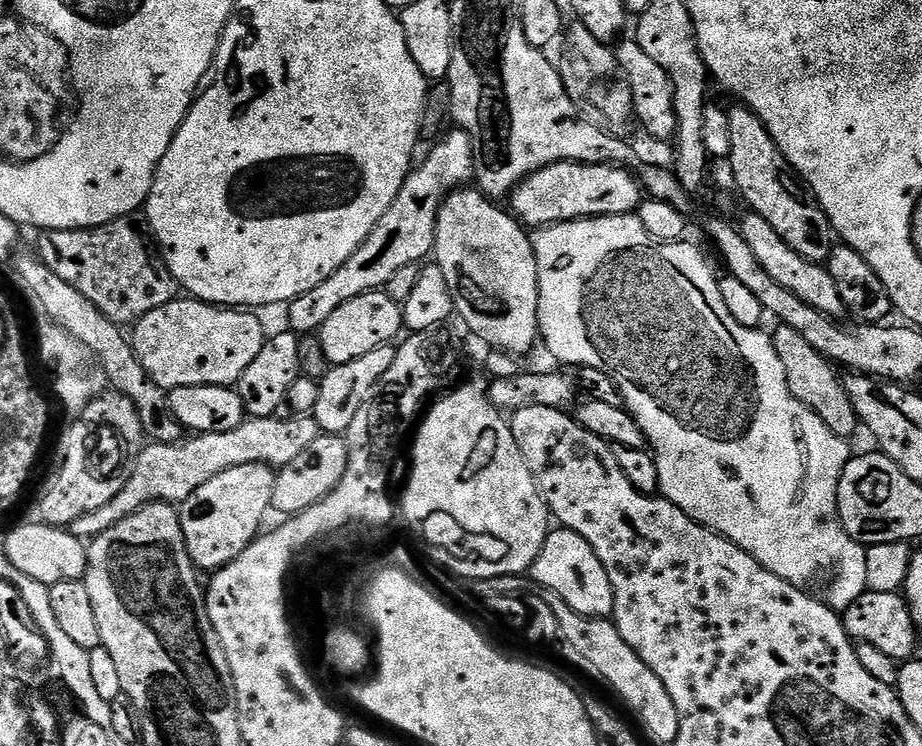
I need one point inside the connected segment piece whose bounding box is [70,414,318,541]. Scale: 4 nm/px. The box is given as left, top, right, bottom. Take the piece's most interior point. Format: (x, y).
(169, 473)

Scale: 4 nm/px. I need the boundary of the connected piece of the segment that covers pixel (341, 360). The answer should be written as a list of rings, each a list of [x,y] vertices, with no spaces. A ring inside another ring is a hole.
[[[377,290],[358,294],[358,298],[350,298],[350,302],[338,306],[338,310],[334,310],[334,314],[330,314],[330,318],[326,318],[326,322],[320,328],[318,335],[322,342],[322,350],[326,350],[329,365],[334,365],[354,362],[354,358],[362,358],[362,354],[370,354],[370,350],[374,350],[378,346],[392,344],[395,341],[395,336],[402,332],[403,328],[403,307],[398,302],[394,302],[394,298],[390,298],[387,291]]]

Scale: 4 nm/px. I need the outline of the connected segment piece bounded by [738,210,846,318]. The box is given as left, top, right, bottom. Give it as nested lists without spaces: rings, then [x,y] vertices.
[[[751,210],[745,211],[745,213],[745,216],[738,220],[738,227],[742,238],[746,238],[750,250],[754,250],[754,258],[758,258],[762,270],[766,270],[766,274],[770,274],[770,278],[774,278],[774,282],[786,286],[786,290],[790,290],[790,294],[802,298],[802,302],[806,302],[808,306],[814,306],[816,310],[822,310],[822,314],[833,318],[843,317],[846,309],[842,302],[842,294],[838,294],[838,286],[834,286],[834,278],[830,278],[827,267],[824,264],[810,262],[806,258],[802,258],[802,254],[790,250],[790,246],[786,246],[786,242],[782,242],[782,238],[778,238],[778,234],[774,234],[774,230],[766,222],[766,218],[762,218]]]

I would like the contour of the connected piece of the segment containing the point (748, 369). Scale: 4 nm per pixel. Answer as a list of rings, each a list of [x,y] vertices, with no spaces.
[[[636,214],[593,216],[587,220],[550,224],[541,227],[531,237],[531,241],[538,266],[538,318],[542,344],[548,347],[548,352],[554,359],[561,360],[564,364],[602,370],[613,376],[621,385],[633,384],[636,387],[634,415],[656,458],[659,495],[678,506],[678,510],[682,510],[703,528],[725,536],[727,540],[746,550],[746,554],[754,557],[763,568],[778,574],[778,578],[790,582],[796,588],[809,586],[808,584],[814,583],[823,572],[832,572],[832,585],[828,588],[828,596],[826,595],[828,607],[843,610],[858,602],[858,598],[862,598],[862,594],[868,591],[868,548],[858,543],[840,525],[840,513],[836,510],[838,482],[854,455],[853,449],[848,449],[849,441],[845,437],[834,434],[834,430],[830,430],[830,426],[826,426],[826,422],[822,422],[818,414],[802,406],[802,402],[798,402],[798,398],[790,394],[786,370],[782,370],[782,362],[778,358],[778,350],[774,350],[771,335],[760,328],[742,326],[742,322],[735,320],[730,310],[726,310],[717,273],[712,273],[707,258],[694,245],[688,244],[689,242],[663,244],[650,238],[650,234],[646,234],[646,226],[642,226],[639,215]]]

